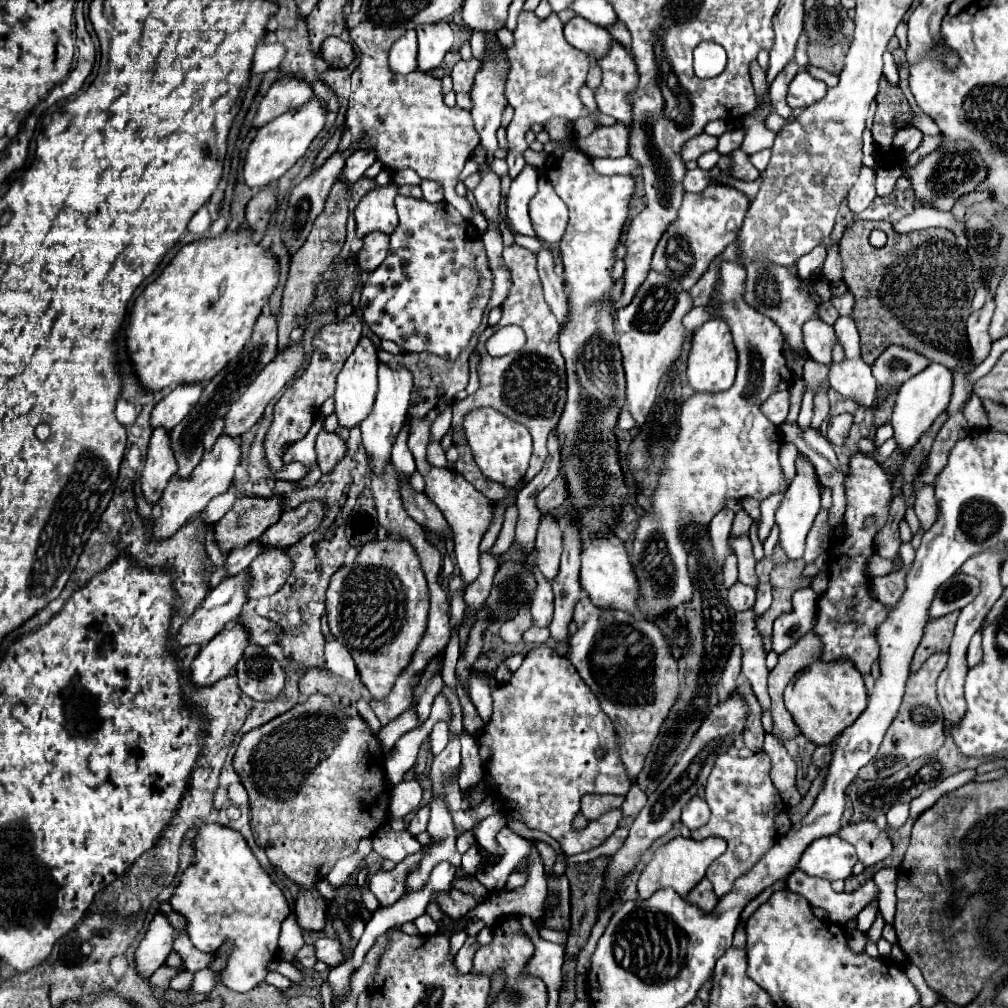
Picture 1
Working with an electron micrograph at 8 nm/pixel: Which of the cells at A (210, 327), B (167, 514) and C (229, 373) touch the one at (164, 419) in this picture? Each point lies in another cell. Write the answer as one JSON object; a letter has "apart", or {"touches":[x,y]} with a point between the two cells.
{"A":{"touches":[188,382]},"B":"apart","C":{"touches":[191,408]}}

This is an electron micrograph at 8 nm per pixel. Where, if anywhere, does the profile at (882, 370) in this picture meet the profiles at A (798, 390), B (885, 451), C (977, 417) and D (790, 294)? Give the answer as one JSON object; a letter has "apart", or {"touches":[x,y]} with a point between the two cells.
{"A":"apart","B":"apart","C":"apart","D":"apart"}

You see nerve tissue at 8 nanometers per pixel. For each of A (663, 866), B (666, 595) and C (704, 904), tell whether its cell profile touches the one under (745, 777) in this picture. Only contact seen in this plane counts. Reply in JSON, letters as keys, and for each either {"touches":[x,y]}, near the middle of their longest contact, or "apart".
{"A":{"touches":[720,855]},"B":"apart","C":{"touches":[712,887]}}

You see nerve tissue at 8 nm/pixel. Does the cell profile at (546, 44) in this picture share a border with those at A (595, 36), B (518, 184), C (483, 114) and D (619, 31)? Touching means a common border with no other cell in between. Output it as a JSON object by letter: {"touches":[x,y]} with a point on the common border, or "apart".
{"A":{"touches":[573,45]},"B":{"touches":[519,172]},"C":{"touches":[504,77]},"D":"apart"}

